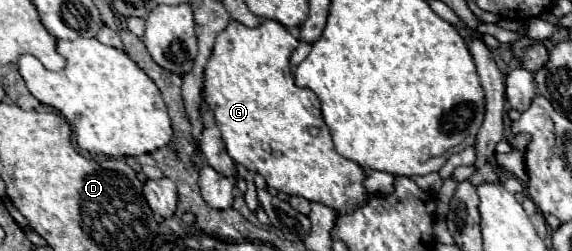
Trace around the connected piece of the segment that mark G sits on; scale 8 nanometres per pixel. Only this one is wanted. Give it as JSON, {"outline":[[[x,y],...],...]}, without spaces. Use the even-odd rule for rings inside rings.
{"outline":[[[231,19],[227,29],[223,29],[223,33],[219,33],[215,39],[215,49],[205,65],[203,101],[215,115],[215,123],[221,131],[227,153],[235,163],[263,175],[267,185],[277,191],[329,205],[337,213],[353,213],[357,207],[363,207],[369,197],[367,189],[363,187],[363,169],[335,151],[317,95],[295,85],[289,57],[297,45],[299,39],[295,39],[277,21],[265,19],[257,27],[245,27],[243,23]]]}

